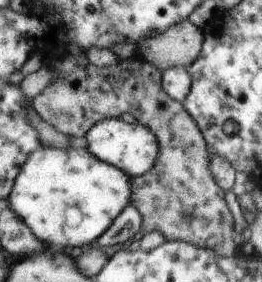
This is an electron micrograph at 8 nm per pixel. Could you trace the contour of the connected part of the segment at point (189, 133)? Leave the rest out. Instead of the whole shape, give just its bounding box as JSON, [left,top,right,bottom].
[32,53,240,256]

